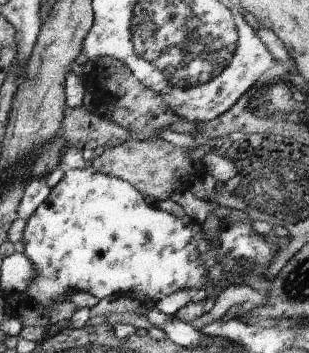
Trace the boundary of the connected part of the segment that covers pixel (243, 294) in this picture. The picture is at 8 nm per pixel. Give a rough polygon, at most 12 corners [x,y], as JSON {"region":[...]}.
{"region":[[231,284],[211,299],[208,309],[190,322],[201,330],[234,304],[261,306],[264,292]]}

